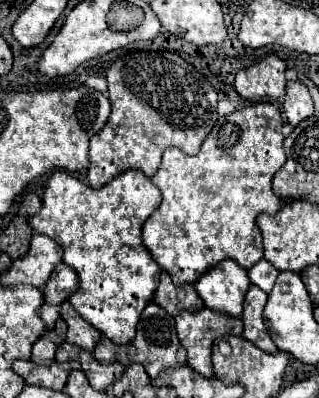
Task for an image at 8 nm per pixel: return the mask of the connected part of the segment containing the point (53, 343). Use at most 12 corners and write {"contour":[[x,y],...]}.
{"contour":[[57,321],[55,329],[43,333],[33,345],[31,361],[47,365],[55,361],[55,349],[65,341],[67,325]]}

